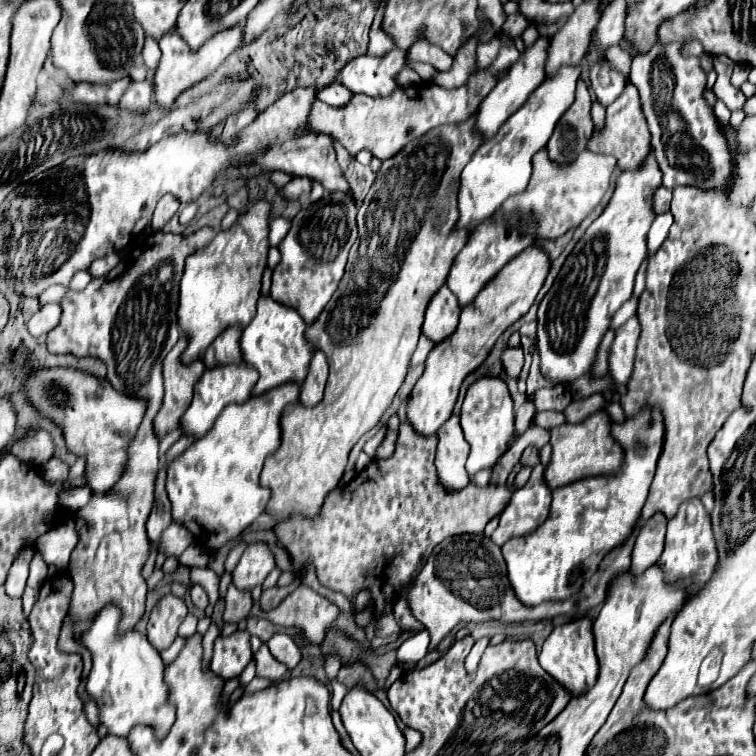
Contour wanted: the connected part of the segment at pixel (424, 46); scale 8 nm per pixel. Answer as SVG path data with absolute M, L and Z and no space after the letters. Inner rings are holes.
M419 37L409 53L415 51L415 61L421 61L421 63L431 63L433 67L437 67L439 71L447 71L451 65L453 65L453 55L449 53L443 53L437 45L431 45L431 41L427 37Z

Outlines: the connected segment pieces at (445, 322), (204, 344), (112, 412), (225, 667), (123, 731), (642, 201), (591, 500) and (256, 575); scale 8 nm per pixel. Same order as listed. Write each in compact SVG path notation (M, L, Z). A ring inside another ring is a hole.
M443 285L427 305L423 333L435 343L439 343L447 335L451 335L451 331L455 331L459 313L461 309L459 309L457 297Z
M257 201L247 207L247 213L241 215L229 231L219 231L215 239L205 247L195 251L187 257L185 273L181 279L181 297L179 297L179 309L177 309L177 321L181 331L187 335L187 347L181 355L181 363L189 365L191 361L197 361L203 357L207 347L231 325L241 325L245 329L257 311L257 299L261 291L261 275L267 267L267 251L269 251L269 203Z
M75 367L35 369L25 379L23 391L39 415L51 419L63 431L67 449L75 457L85 459L87 485L93 491L113 487L127 461L127 443L143 419L145 401L119 393L107 379L97 379L97 375Z
M235 631L229 637L217 637L211 657L211 671L225 681L241 675L253 657L251 635L247 631Z
M105 605L99 615L93 617L89 629L85 629L79 639L75 639L87 647L93 657L87 693L97 703L99 721L109 729L111 735L127 737L131 727L145 723L155 727L157 735L163 737L175 719L175 709L169 705L169 691L163 681L165 663L145 633L139 633L135 627L121 633L121 619L123 611L117 605Z
M653 153L641 169L621 173L609 205L577 241L553 287L539 303L537 347L545 379L561 383L591 375L599 343L609 331L617 309L631 297L635 273L647 257L647 231L655 219L651 203L647 203L651 183L661 183Z
M647 407L623 425L615 423L613 437L625 449L623 469L615 477L587 477L553 489L553 503L545 523L523 537L523 543L509 539L503 545L507 577L523 605L535 607L547 601L567 601L577 595L583 581L595 573L607 551L623 543L635 527L663 445L663 419L659 409Z
M255 541L249 543L241 561L233 569L233 583L239 589L253 589L255 585L261 585L265 577L275 567L275 557L267 543Z

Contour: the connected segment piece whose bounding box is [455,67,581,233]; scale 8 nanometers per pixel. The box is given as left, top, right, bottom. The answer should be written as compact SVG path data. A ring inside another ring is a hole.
M563 67L555 77L545 79L533 93L531 99L523 107L519 107L499 129L499 133L483 143L473 159L465 165L461 173L461 185L457 193L459 201L459 219L457 225L459 229L467 229L473 233L487 217L491 217L501 203L525 191L531 179L531 159L533 155L543 149L553 135L553 129L561 115L571 107L575 101L575 89L577 89L577 79L581 75L581 67Z

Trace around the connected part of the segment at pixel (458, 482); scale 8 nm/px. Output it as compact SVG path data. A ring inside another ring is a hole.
M451 415L445 425L437 431L439 445L435 467L439 473L439 481L447 489L463 489L471 479L465 471L465 461L469 455L469 443L463 437L463 429L459 425L459 415Z

